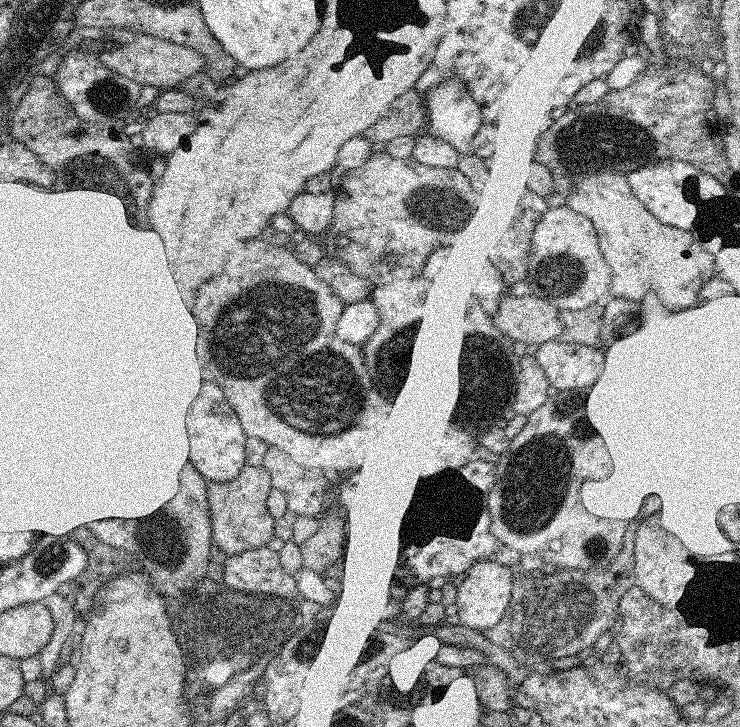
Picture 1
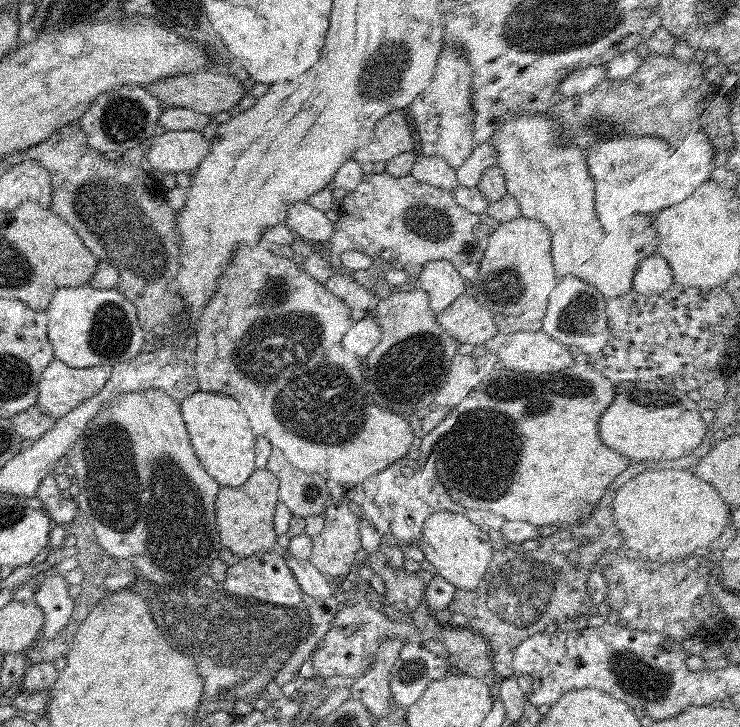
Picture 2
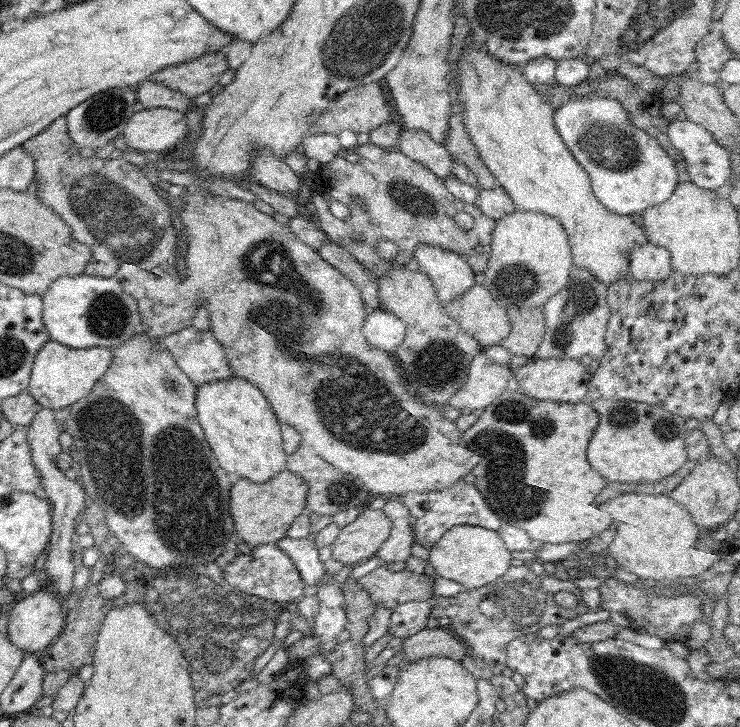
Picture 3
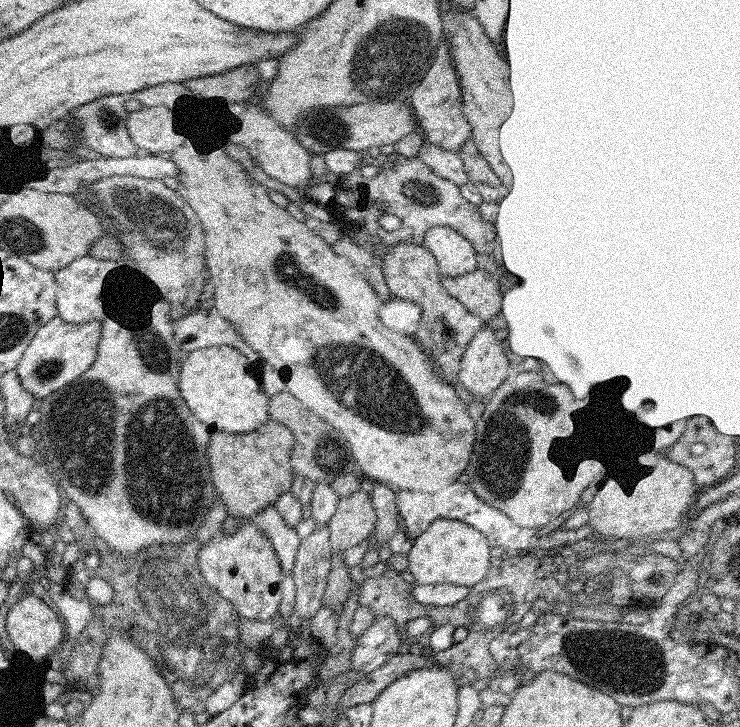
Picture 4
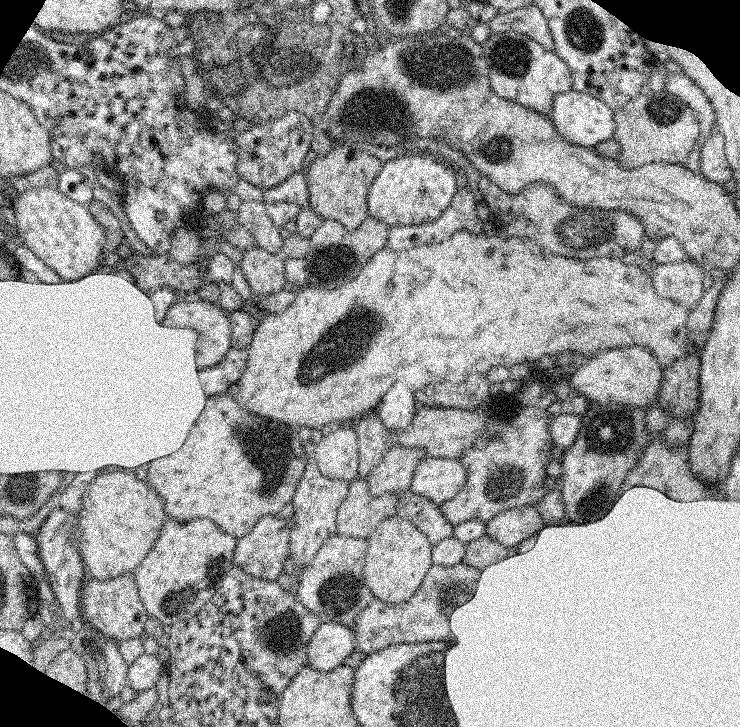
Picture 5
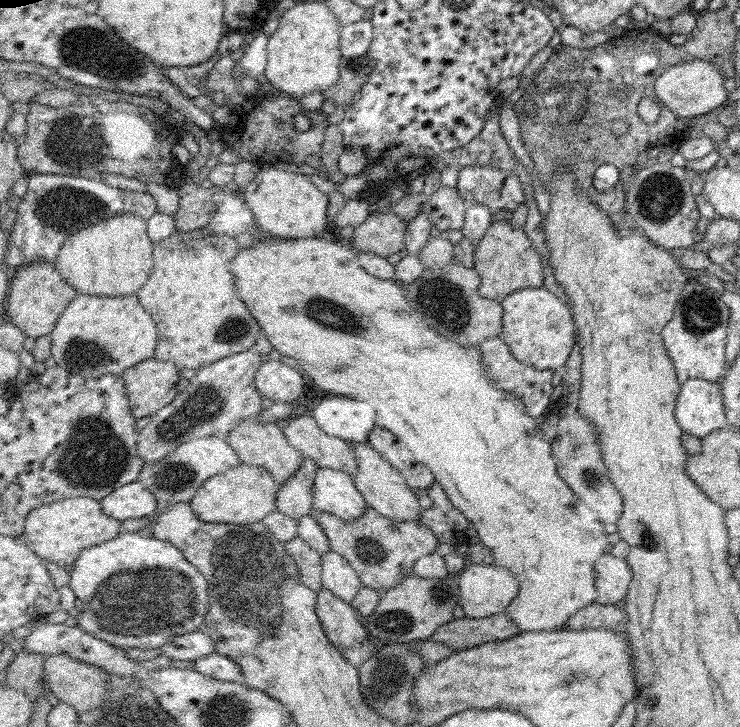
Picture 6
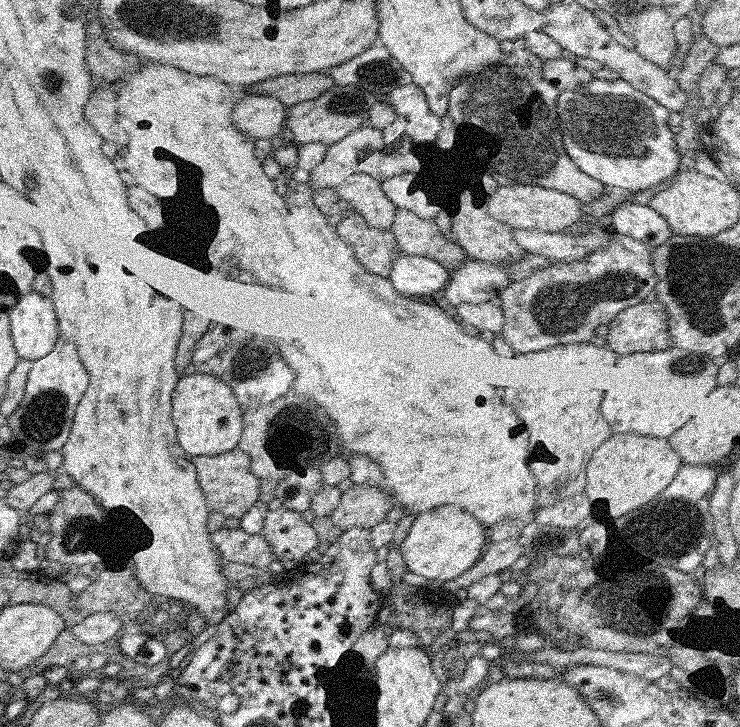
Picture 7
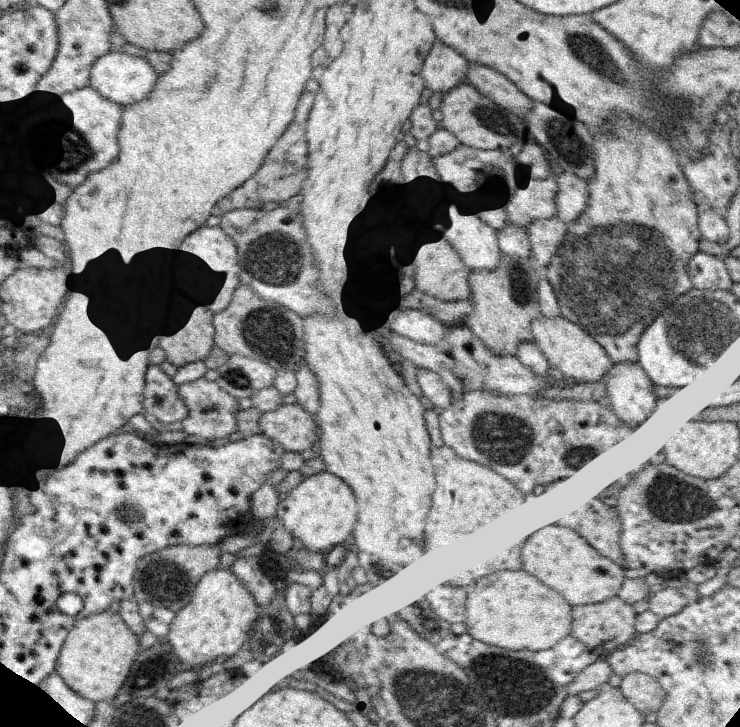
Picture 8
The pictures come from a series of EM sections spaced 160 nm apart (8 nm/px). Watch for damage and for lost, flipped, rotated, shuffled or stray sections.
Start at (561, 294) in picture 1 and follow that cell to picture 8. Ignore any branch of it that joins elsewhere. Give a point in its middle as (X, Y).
(566, 347)

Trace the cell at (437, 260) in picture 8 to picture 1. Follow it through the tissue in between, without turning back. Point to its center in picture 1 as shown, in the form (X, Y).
(527, 319)

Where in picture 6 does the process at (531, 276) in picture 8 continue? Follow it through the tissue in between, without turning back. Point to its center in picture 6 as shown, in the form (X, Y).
(261, 443)

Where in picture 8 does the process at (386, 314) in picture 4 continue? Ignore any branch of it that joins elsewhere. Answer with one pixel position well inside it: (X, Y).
(418, 327)

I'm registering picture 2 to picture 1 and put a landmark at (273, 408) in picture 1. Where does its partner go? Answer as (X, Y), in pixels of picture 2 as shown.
(283, 422)

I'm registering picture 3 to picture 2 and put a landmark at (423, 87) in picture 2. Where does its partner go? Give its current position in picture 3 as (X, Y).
(410, 57)

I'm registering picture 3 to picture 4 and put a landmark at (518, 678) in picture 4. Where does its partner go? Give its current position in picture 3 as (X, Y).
(534, 675)

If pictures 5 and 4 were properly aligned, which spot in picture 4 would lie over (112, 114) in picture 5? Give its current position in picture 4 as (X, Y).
(272, 720)

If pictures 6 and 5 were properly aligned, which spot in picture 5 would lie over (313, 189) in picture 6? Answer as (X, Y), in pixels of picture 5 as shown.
(202, 308)

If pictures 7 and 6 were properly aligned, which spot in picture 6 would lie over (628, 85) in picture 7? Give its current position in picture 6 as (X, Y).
(126, 646)

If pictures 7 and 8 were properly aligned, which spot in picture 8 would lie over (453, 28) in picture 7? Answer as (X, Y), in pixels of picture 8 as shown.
(662, 169)

